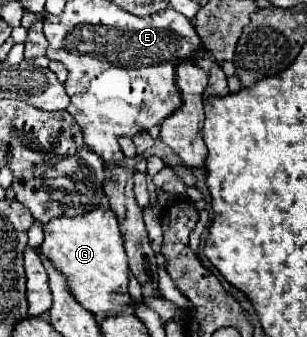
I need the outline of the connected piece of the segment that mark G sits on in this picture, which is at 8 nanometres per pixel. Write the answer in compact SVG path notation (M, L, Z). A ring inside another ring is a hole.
M98 207L78 217L56 217L44 225L42 253L62 269L72 295L90 313L118 315L132 307L132 297L128 293L130 265L124 251L124 237L112 209Z

